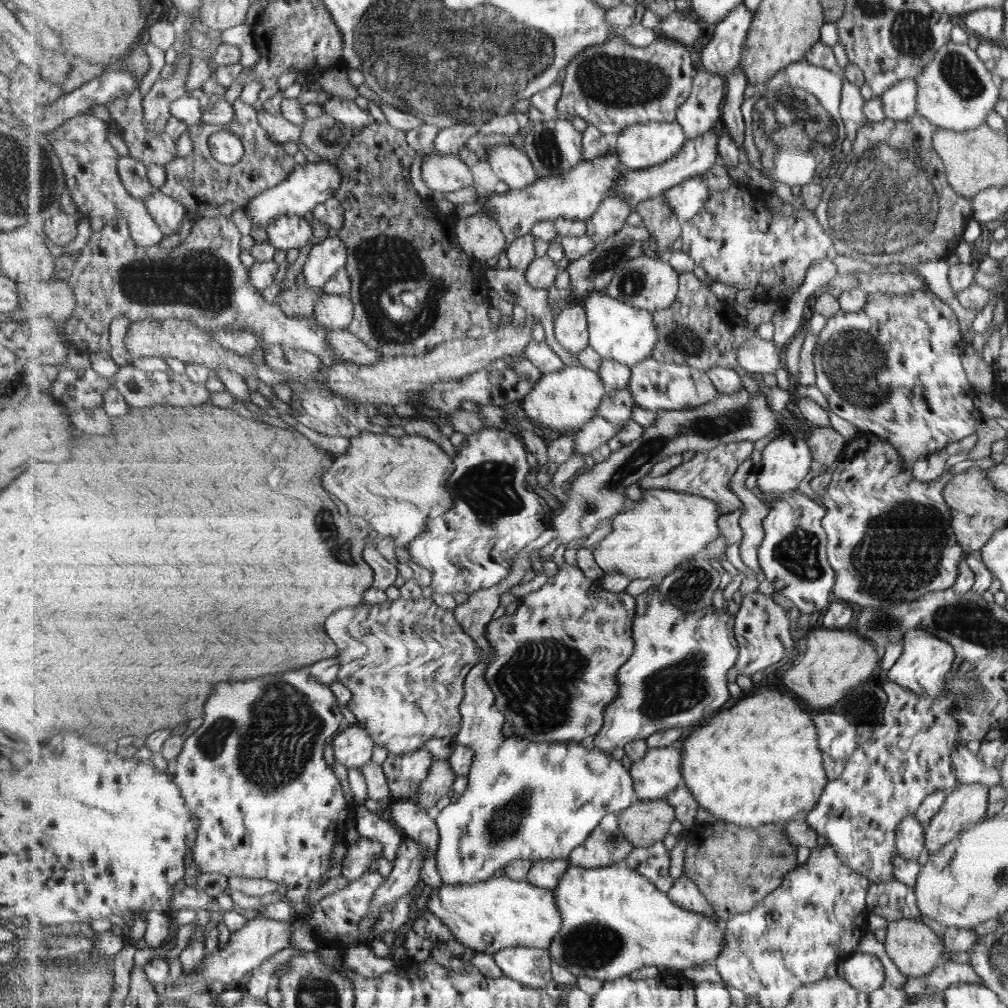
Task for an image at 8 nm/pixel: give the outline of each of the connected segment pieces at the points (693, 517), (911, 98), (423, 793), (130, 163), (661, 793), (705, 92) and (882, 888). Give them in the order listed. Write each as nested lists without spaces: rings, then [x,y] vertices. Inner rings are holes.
[[[644,489],[639,501],[629,502],[628,507],[613,518],[612,530],[594,548],[595,560],[607,575],[623,574],[630,579],[646,579],[653,578],[660,572],[673,574],[680,564],[704,555],[708,544],[721,536],[721,514],[720,506],[713,499],[667,489]]]
[[[903,79],[877,96],[881,99],[885,119],[900,121],[916,116],[916,92],[916,79]]]
[[[449,757],[434,761],[429,776],[421,784],[419,796],[416,798],[417,802],[425,807],[425,810],[431,810],[444,796],[452,796],[455,778],[457,775]]]
[[[129,155],[120,156],[118,171],[127,190],[145,202],[146,198],[156,190],[149,180],[149,168],[138,158]]]
[[[671,746],[650,748],[645,757],[632,762],[630,772],[639,800],[666,800],[684,780],[682,753]]]
[[[711,72],[695,73],[693,96],[681,104],[677,122],[685,129],[689,139],[699,138],[703,133],[722,122],[726,100],[726,79]]]
[[[894,878],[871,881],[871,884],[868,898],[870,913],[877,914],[887,922],[917,920],[923,924],[912,887],[905,886]]]

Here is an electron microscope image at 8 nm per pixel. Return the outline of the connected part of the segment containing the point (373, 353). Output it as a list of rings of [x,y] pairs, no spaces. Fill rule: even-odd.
[[[329,329],[327,332],[329,332],[327,342],[336,358],[364,366],[371,366],[386,359],[381,352],[367,346],[363,340],[359,340],[353,332],[347,329]]]

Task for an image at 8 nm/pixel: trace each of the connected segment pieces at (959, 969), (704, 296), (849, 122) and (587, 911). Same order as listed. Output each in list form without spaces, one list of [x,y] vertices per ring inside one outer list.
[[[942,961],[937,968],[933,968],[933,972],[928,972],[925,975],[925,984],[935,990],[945,990],[953,983],[982,984],[982,980],[970,964],[947,961]]]
[[[697,270],[680,274],[680,291],[676,303],[653,314],[653,320],[660,333],[660,340],[653,349],[653,358],[686,364],[707,372],[717,367],[739,367],[737,354],[741,346],[759,338],[759,331],[749,328],[749,320],[738,315],[734,304],[730,305],[721,300],[721,296],[715,296]]]
[[[845,80],[840,104],[840,114],[844,120],[847,138],[856,140],[860,130],[869,123],[865,116],[866,100],[861,96],[859,86]]]
[[[569,864],[569,871],[565,873],[565,876],[561,879],[561,882],[553,892],[555,893],[557,904],[562,914],[563,929],[561,929],[560,935],[558,935],[556,939],[553,939],[549,949],[551,950],[553,960],[557,961],[561,966],[564,966],[577,976],[588,976],[589,978],[597,978],[605,982],[628,977],[631,972],[635,972],[635,970],[639,969],[652,972],[655,968],[663,966],[666,967],[669,972],[679,972],[683,970],[683,968],[693,968],[694,966],[703,966],[706,962],[716,962],[716,958],[723,952],[726,939],[725,933],[727,933],[726,920],[721,919],[719,922],[715,922],[713,918],[705,916],[705,913],[693,912],[677,906],[677,904],[670,899],[668,893],[657,888],[656,884],[653,884],[652,881],[646,876],[643,876],[640,872],[632,870],[624,864],[593,869]]]

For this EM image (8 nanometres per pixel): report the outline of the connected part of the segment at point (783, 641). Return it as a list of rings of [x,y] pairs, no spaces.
[[[752,594],[743,596],[736,617],[736,639],[740,641],[740,655],[735,666],[738,674],[757,674],[795,652],[795,642],[791,636],[791,622],[785,608],[777,604],[771,596]]]

